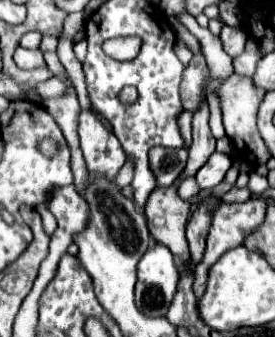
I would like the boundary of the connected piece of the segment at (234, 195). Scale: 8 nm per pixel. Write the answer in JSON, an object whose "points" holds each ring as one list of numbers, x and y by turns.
{"points":[[232,187,222,199,224,199,224,203,244,203,244,201,248,201,252,195,254,195,254,193,252,193,250,189,238,189,238,187]]}

